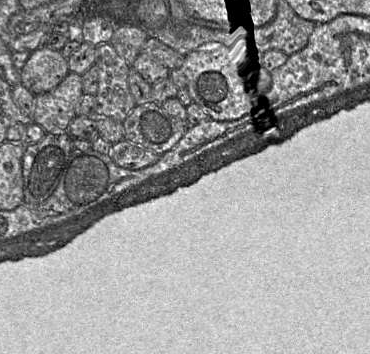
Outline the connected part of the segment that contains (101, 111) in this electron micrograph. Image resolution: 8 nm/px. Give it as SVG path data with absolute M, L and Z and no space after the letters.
M111 43L97 46L98 72L97 116L105 115L124 122L136 107L129 87L132 66L121 57Z

